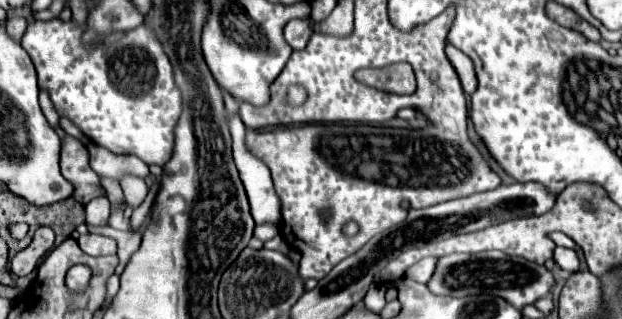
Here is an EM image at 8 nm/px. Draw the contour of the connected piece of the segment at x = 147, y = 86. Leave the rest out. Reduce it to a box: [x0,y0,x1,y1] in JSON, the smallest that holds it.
[21,18,181,166]

